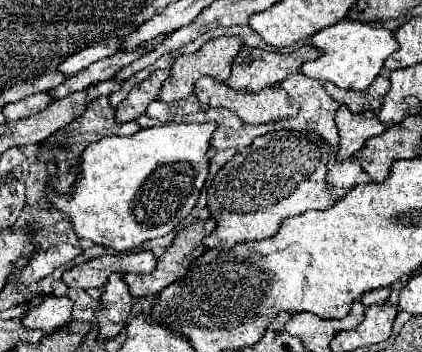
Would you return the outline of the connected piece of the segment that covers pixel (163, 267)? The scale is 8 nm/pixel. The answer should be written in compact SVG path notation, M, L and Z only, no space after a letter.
M209 217L206 220L194 221L193 224L189 224L189 226L185 226L183 230L179 230L177 236L175 236L175 240L173 240L173 244L171 244L171 246L165 250L165 254L157 260L157 268L155 268L151 274L143 274L143 276L139 276L139 274L125 274L125 276L123 276L123 282L129 286L131 296L133 296L133 298L141 298L141 296L147 296L147 294L157 294L157 292L161 292L163 288L167 288L171 282L175 282L177 278L181 278L181 276L187 272L189 264L205 250L203 244L201 244L201 240L211 234L215 228L215 220Z

